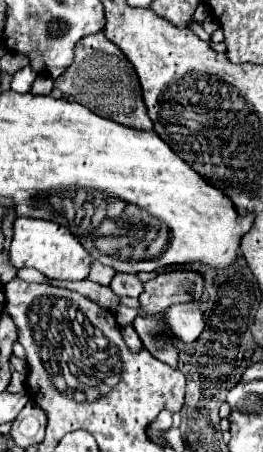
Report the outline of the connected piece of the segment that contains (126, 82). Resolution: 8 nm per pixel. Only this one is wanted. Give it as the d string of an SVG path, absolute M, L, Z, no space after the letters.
M97 32L85 40L81 40L75 48L75 60L65 70L61 78L55 80L55 88L63 94L73 96L79 104L87 106L91 112L115 120L119 124L137 128L137 130L151 130L151 118L147 116L147 108L143 104L141 86L131 62L125 54L105 38L103 32Z

